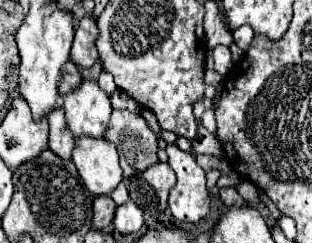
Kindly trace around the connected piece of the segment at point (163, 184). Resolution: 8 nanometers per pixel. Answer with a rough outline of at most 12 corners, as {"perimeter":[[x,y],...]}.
{"perimeter":[[159,162],[135,174],[127,186],[143,212],[167,208],[175,172]]}

